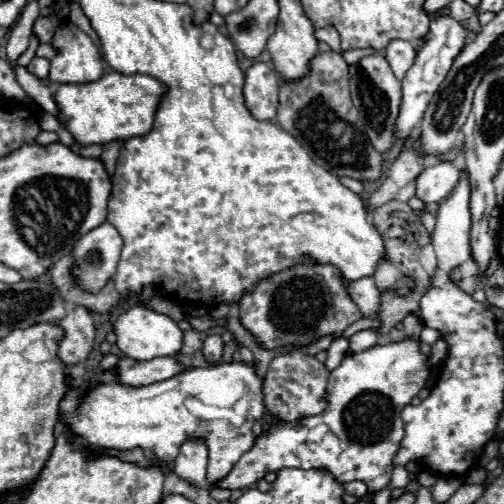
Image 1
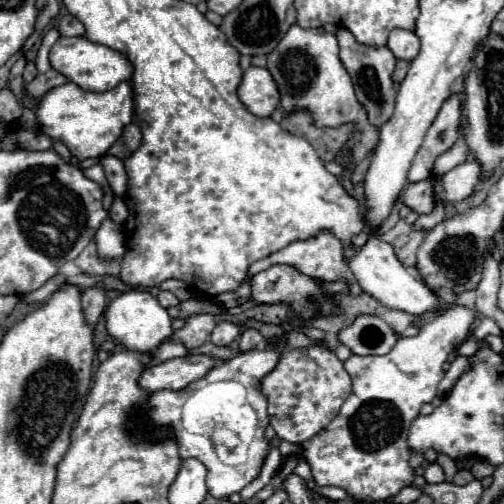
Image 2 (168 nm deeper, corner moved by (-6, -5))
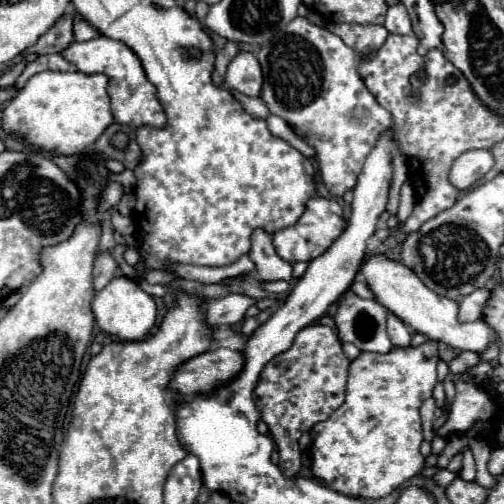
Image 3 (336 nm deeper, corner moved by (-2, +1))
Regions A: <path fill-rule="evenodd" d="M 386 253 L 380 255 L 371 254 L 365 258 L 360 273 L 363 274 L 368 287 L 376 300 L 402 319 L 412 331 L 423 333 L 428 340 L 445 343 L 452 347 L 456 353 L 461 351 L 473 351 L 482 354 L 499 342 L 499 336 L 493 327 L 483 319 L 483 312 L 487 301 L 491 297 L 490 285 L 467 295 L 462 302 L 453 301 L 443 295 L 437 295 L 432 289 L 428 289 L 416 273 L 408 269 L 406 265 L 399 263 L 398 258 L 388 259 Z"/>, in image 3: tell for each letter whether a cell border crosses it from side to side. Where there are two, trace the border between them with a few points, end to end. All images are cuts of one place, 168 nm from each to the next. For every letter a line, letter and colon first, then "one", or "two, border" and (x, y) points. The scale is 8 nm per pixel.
A: two, border (459, 302), (457, 317), (461, 321), (482, 318)

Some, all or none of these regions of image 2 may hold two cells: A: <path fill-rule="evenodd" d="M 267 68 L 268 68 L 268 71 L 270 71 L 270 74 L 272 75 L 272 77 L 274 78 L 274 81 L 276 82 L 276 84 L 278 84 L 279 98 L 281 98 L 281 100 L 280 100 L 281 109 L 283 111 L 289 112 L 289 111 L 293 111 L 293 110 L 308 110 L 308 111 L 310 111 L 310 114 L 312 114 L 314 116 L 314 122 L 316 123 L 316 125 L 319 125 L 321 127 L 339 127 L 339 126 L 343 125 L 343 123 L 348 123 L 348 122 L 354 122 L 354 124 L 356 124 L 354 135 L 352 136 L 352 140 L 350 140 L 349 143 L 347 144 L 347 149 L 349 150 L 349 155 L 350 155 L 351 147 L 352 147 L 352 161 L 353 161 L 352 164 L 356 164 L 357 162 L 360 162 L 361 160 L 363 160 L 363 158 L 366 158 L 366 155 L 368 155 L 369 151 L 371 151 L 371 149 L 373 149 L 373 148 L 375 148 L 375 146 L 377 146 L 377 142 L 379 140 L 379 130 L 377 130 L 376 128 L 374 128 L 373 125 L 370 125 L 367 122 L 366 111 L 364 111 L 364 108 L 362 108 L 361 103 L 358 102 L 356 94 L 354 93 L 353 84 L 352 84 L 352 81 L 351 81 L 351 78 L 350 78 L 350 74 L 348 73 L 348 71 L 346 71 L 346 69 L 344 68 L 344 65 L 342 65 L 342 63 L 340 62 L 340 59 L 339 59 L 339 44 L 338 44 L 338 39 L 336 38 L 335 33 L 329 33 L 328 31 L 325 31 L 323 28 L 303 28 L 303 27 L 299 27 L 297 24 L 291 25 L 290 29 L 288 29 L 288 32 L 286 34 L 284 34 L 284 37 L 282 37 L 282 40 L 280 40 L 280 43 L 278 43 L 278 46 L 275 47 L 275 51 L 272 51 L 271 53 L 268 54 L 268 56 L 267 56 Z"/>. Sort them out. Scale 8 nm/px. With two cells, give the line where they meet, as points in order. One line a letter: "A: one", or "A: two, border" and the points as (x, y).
A: one

